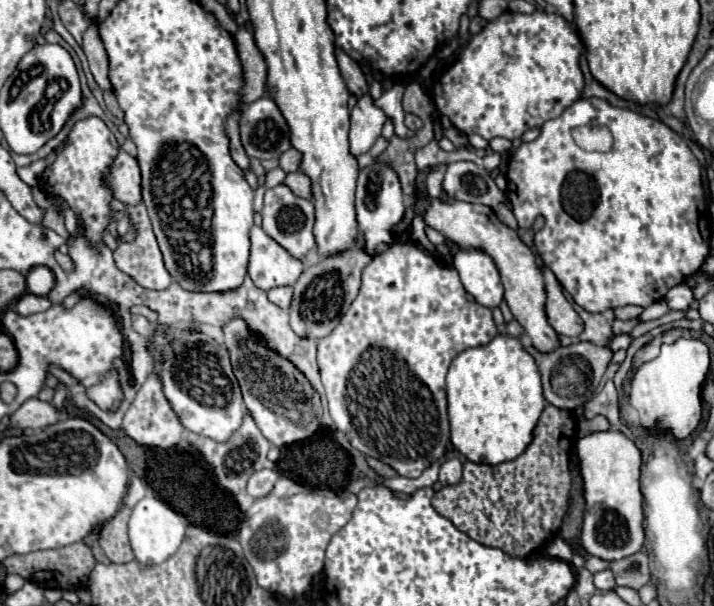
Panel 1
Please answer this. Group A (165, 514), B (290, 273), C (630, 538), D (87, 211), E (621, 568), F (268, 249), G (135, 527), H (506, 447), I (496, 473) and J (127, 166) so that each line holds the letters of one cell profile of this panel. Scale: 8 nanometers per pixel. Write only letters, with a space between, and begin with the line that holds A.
A G
B F
C
D
E
H
I
J

